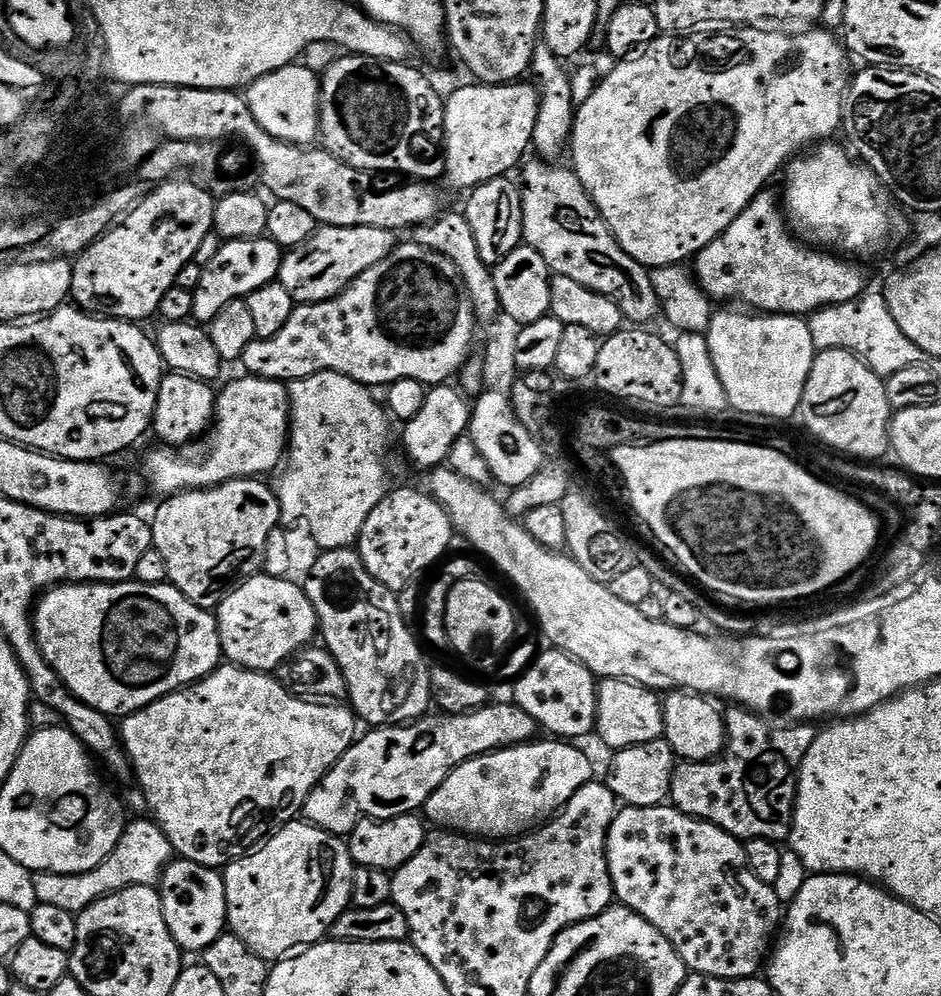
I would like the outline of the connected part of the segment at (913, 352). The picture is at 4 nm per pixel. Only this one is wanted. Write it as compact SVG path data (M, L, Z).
M865 294L857 300L820 308L807 317L807 321L810 326L810 338L814 338L817 352L835 348L852 352L881 378L898 374L898 370L906 370L915 364L925 363L924 352L914 342L910 342L906 334L902 334L902 326L894 322L894 314L890 314L883 295Z

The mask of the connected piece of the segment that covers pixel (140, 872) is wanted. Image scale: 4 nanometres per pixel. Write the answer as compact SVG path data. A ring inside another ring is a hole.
M155 819L136 820L127 825L114 850L94 870L82 874L54 874L37 872L34 875L34 894L37 901L46 906L58 906L77 914L84 912L91 904L98 902L110 892L120 892L124 888L159 885L164 871L174 859L170 838L160 829Z

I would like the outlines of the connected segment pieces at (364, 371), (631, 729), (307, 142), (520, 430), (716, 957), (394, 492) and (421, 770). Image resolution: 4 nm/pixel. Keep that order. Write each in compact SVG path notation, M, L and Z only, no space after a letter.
M400 242L389 256L378 262L378 266L370 266L366 274L334 299L301 304L274 338L252 340L242 357L243 371L249 376L281 382L310 378L319 372L337 372L369 386L387 386L402 378L414 378L426 386L446 384L473 355L476 324L476 307L466 290L462 274L458 274L458 266L433 248Z
M601 679L596 689L594 732L611 750L633 748L661 739L664 735L664 705L661 697L653 689L635 684L633 680Z
M287 64L282 70L274 70L258 78L246 89L250 114L274 138L301 146L312 146L320 135L320 82L321 77L311 72L305 64Z
M487 390L481 392L472 410L470 435L478 450L482 450L482 458L486 458L493 481L497 485L505 484L505 489L511 490L530 482L530 478L534 478L534 474L538 474L540 469L545 467L546 459L538 441L533 438L530 430L517 420L511 395Z
M624 806L610 826L606 858L615 899L659 930L672 943L689 973L723 980L750 980L761 975L782 924L782 903L773 885L762 882L750 870L744 844L735 836L671 806Z
M393 487L388 496L382 498L378 506L374 506L370 518L366 518L360 531L358 551L370 575L382 586L400 594L419 572L426 571L431 564L436 564L443 558L444 551L452 544L452 536L454 537L452 519L448 517L444 505L439 504L431 494L424 490L419 492L416 488Z
M490 702L484 708L475 708L473 712L462 714L429 714L406 724L372 728L361 735L342 754L342 758L320 779L314 791L306 798L302 816L307 823L316 828L331 832L333 836L347 837L348 833L365 818L370 820L389 820L399 816L416 814L424 804L446 782L446 778L458 766L476 756L484 756L487 752L496 752L499 748L513 748L516 744L527 744L538 736L538 725L526 710L522 710L514 702L496 704Z

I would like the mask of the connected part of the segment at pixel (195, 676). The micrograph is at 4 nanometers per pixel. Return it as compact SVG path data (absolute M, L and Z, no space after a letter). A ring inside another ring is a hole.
M133 578L123 584L61 584L39 597L34 623L36 641L64 685L83 704L109 718L123 718L142 710L158 698L203 680L222 664L215 615L190 602L170 582L140 584Z

